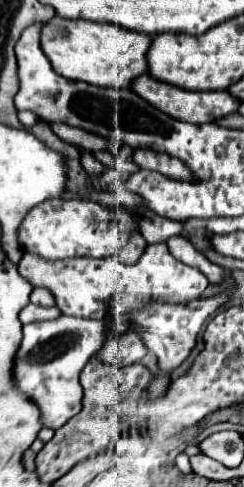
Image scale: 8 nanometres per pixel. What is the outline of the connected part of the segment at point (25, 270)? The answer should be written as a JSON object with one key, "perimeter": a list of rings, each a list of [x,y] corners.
{"perimeter":[[[165,242],[147,245],[143,255],[135,265],[121,265],[115,257],[91,259],[67,259],[67,261],[43,261],[43,257],[35,257],[33,253],[23,253],[19,261],[19,273],[33,285],[33,287],[47,287],[57,301],[57,307],[63,315],[77,315],[77,317],[91,317],[101,319],[105,317],[105,309],[109,299],[115,293],[121,293],[123,301],[131,307],[139,307],[143,301],[155,297],[167,303],[187,303],[191,299],[201,297],[207,289],[207,277],[181,261],[177,261]]]}

